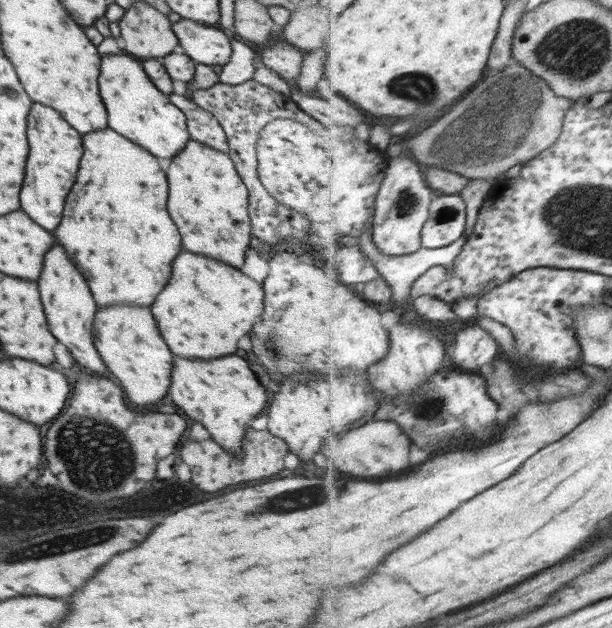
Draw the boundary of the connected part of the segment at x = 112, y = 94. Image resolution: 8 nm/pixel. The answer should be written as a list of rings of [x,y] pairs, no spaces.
[[[123,52],[100,56],[97,84],[106,110],[107,127],[156,158],[171,159],[180,153],[189,139],[185,115],[169,101],[168,94],[160,93],[152,85],[136,57]]]

